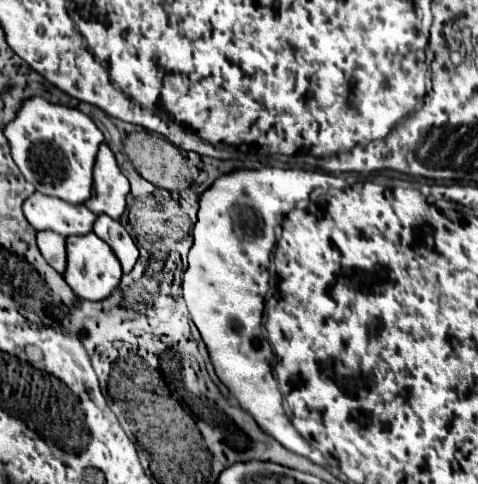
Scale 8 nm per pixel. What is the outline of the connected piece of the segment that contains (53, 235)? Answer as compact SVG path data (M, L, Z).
M38 231L38 249L44 255L44 259L48 261L48 265L52 265L58 273L62 273L66 269L66 237L58 235L56 231Z

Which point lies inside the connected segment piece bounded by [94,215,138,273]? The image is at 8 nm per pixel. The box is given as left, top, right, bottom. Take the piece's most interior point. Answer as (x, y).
(108, 230)

